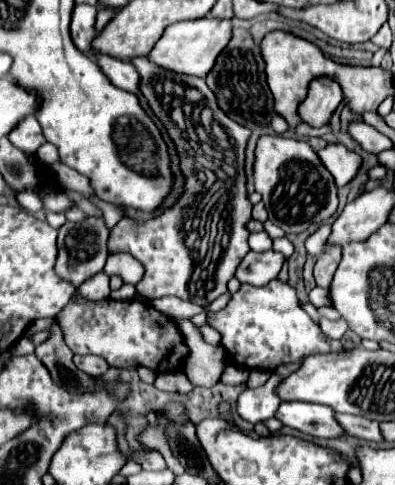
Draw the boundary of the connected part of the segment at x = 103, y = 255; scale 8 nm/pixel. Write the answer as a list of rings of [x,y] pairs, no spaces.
[[[86,217],[80,223],[66,221],[58,231],[58,261],[56,261],[56,273],[70,281],[74,287],[82,285],[92,275],[100,273],[104,269],[104,263],[108,259],[108,247],[106,241],[110,237],[110,229],[106,227],[104,217]]]

